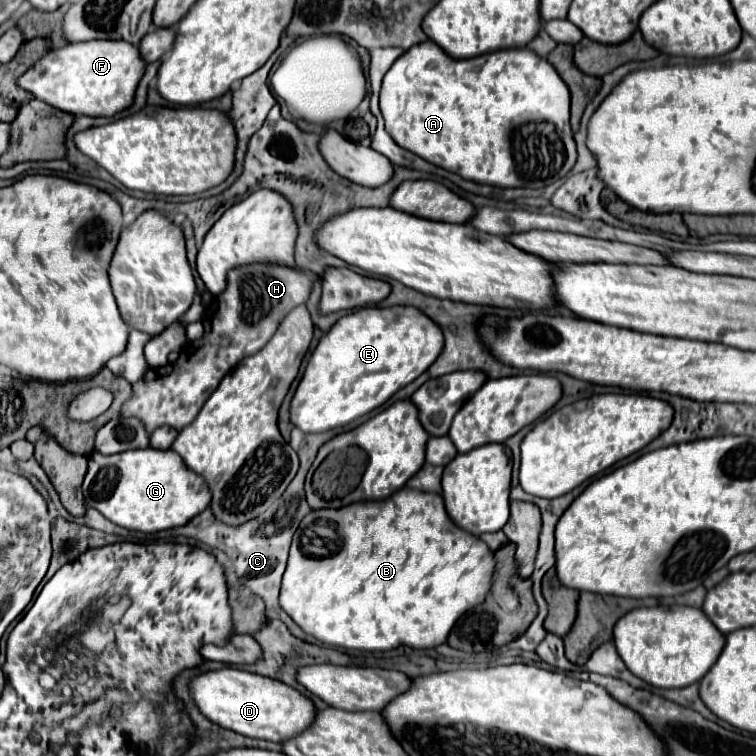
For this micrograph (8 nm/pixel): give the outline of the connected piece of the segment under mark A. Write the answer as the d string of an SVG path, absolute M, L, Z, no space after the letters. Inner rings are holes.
M433 41L413 45L383 77L381 113L385 129L397 145L477 183L543 189L565 177L577 159L569 125L569 89L553 65L527 47L501 49L475 59L453 59ZM477 63L481 69L473 71Z

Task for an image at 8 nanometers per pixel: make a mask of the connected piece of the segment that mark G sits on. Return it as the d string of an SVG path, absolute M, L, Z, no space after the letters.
M153 447L117 455L93 453L83 481L83 497L115 525L141 533L157 533L185 525L207 509L211 501L211 493L203 479L189 471L177 453L171 449L157 451Z

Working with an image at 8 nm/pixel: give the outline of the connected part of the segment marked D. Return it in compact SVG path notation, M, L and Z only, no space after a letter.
M223 667L217 671L207 671L195 675L189 681L189 695L195 701L199 713L207 717L211 723L235 731L253 739L267 741L283 741L307 729L313 723L315 707L313 703L301 695L297 689L263 675L253 675L249 671Z

